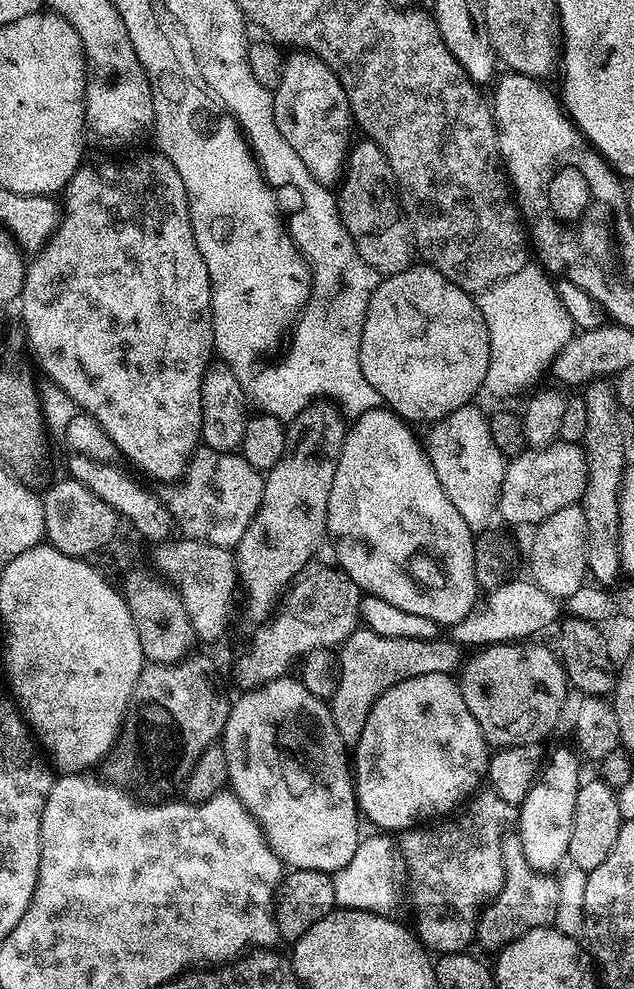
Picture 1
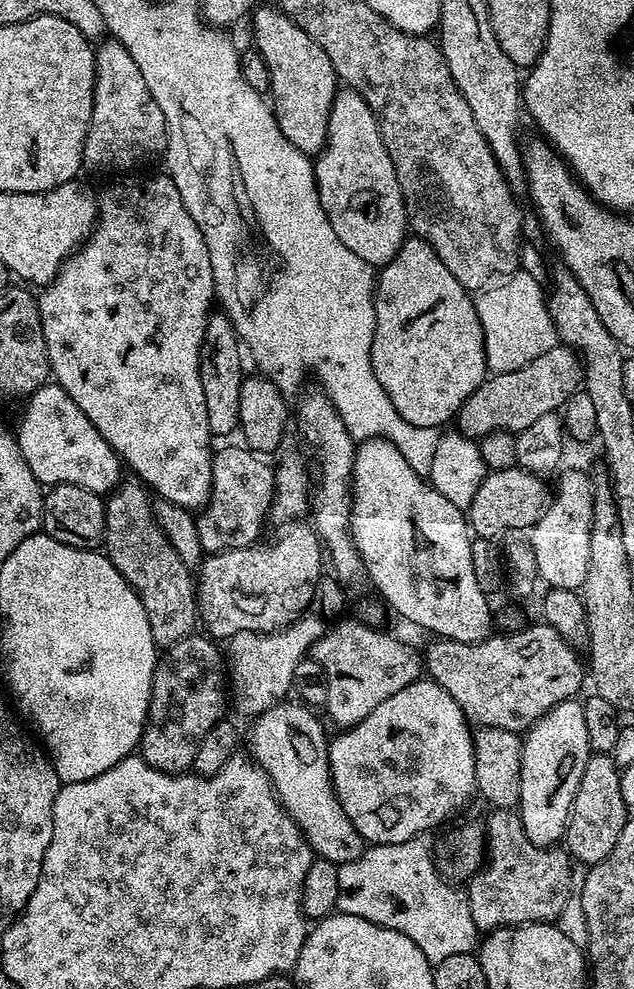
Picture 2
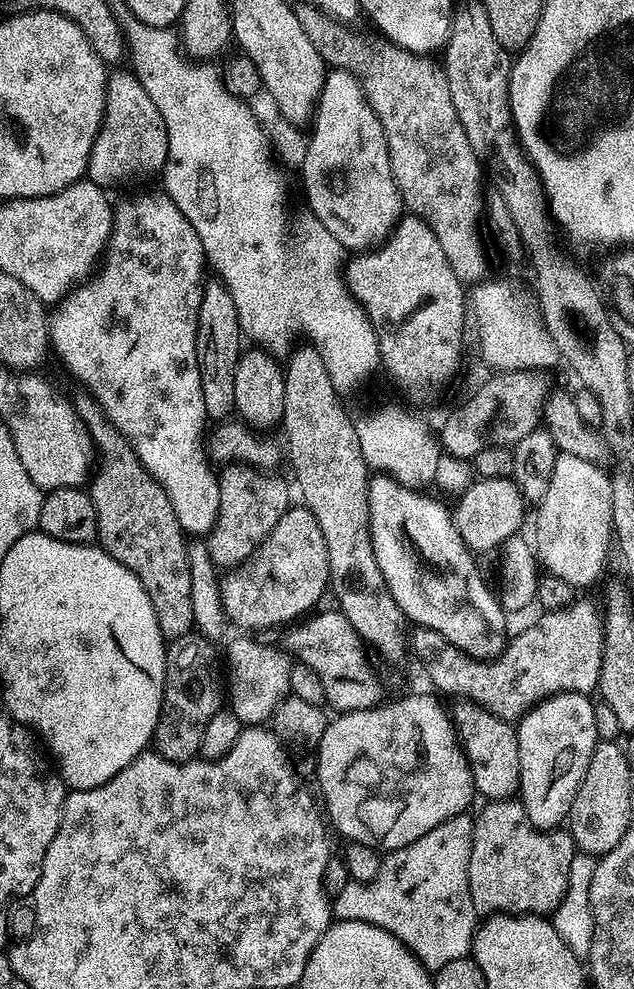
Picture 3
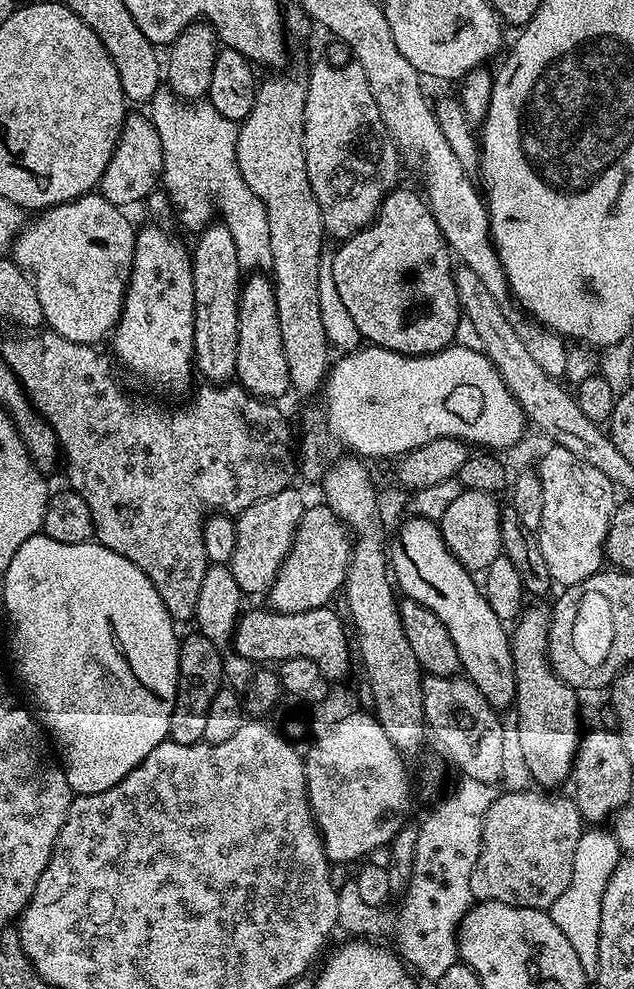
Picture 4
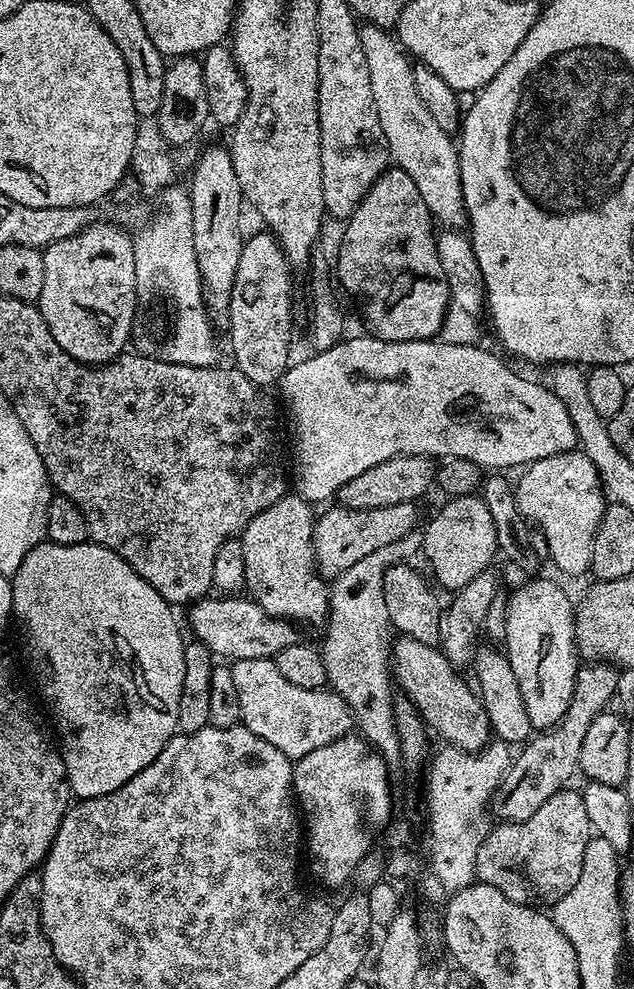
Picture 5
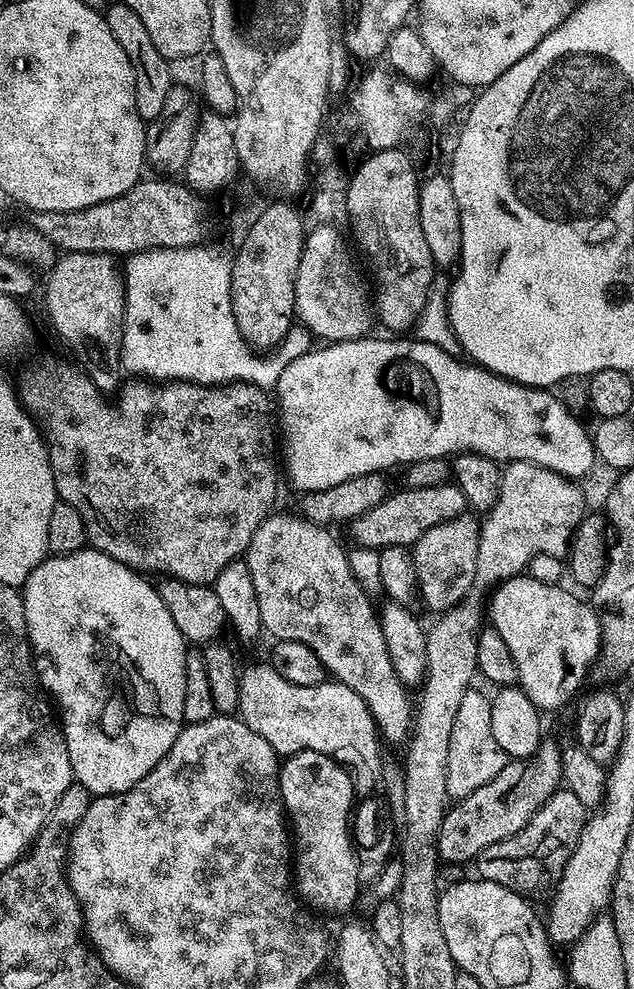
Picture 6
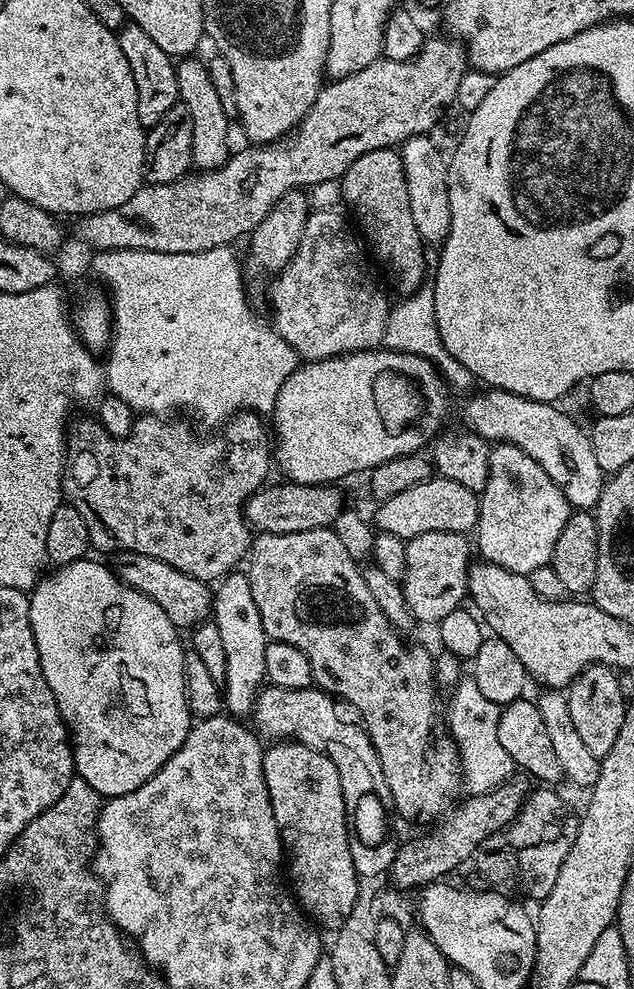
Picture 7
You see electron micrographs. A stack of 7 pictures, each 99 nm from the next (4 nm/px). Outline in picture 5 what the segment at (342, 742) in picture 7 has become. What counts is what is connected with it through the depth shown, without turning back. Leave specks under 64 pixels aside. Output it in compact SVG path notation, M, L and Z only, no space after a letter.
M273 659L238 660L231 669L237 684L238 702L241 703L241 725L282 750L288 759L305 757L311 750L326 746L353 731L352 711L337 692L324 688L305 690L291 685L279 673Z

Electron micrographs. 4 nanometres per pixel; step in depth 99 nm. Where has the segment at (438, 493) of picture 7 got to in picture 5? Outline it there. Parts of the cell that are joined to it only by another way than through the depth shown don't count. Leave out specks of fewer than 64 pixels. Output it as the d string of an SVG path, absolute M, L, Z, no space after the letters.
M398 502L398 506L378 506L378 510L350 510L333 506L333 508L326 509L321 516L319 513L312 526L312 545L316 555L317 572L325 578L335 578L341 576L346 570L350 570L354 562L362 562L362 558L370 554L385 551L389 547L387 544L402 539L415 526L416 507L415 503L407 504L406 502Z

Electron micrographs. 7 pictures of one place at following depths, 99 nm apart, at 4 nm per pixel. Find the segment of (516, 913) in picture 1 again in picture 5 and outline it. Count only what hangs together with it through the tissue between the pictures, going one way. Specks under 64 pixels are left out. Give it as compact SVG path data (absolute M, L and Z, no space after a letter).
M561 790L546 798L522 822L497 823L478 850L476 880L494 886L494 890L502 890L508 900L519 904L540 902L536 900L555 902L565 896L574 882L578 882L578 874L582 874L582 858L594 835L583 795L572 791Z

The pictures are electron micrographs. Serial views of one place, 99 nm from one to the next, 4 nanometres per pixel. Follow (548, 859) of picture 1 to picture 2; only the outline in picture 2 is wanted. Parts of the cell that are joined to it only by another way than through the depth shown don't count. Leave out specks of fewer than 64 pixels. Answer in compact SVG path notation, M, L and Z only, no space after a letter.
M573 698L551 708L533 728L528 729L522 747L520 821L530 842L539 848L551 848L559 845L568 831L574 794L578 794L578 782L582 782L582 770L586 770L590 755L583 703Z

